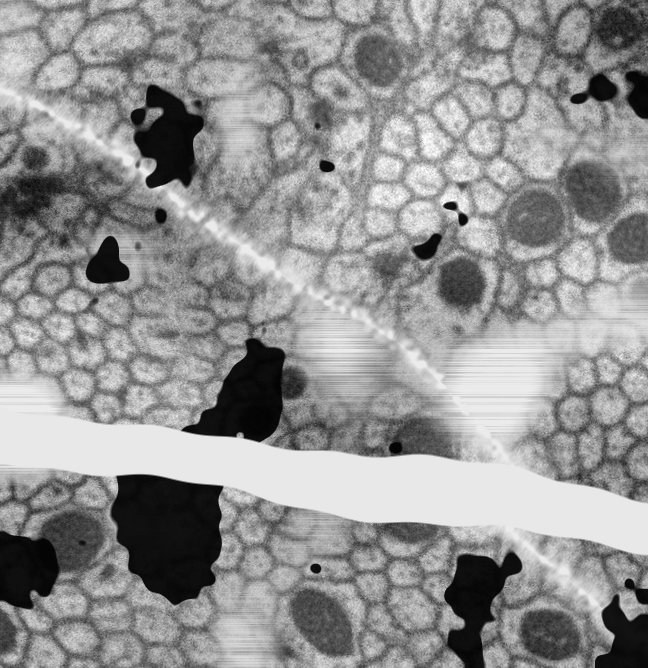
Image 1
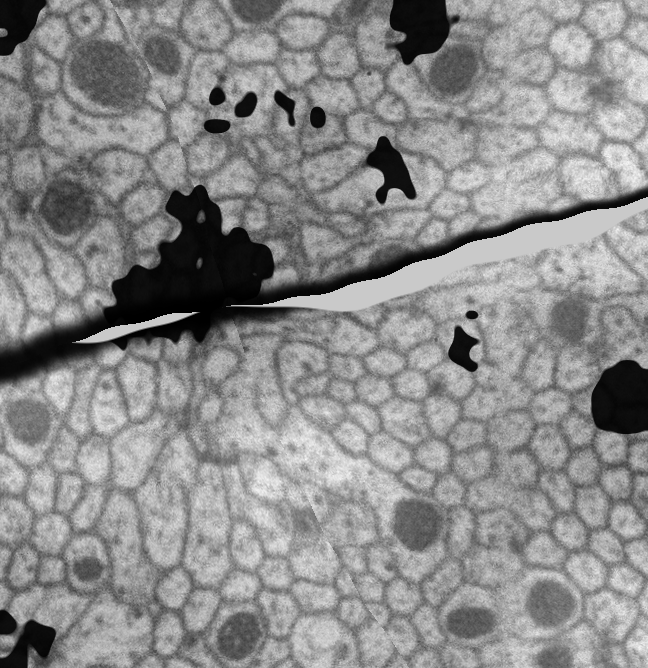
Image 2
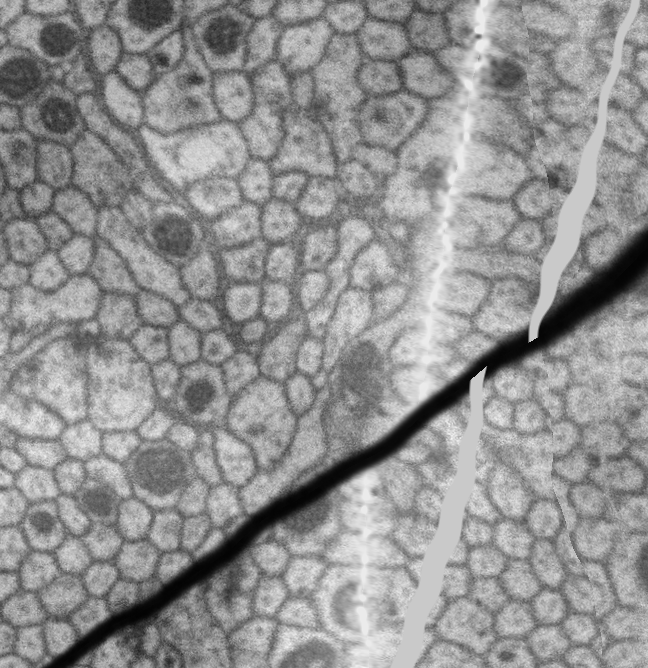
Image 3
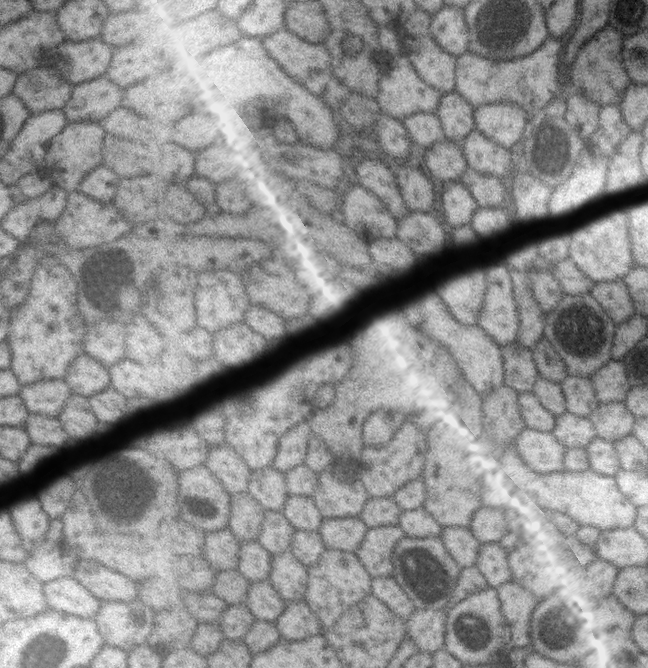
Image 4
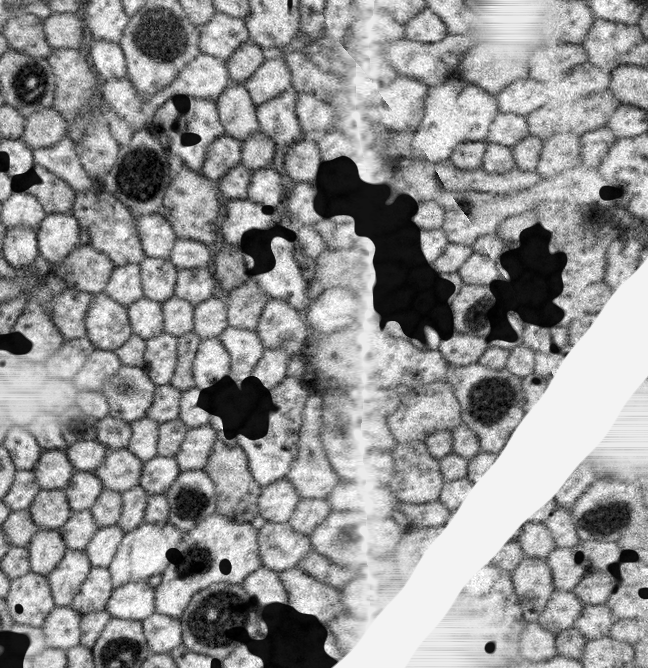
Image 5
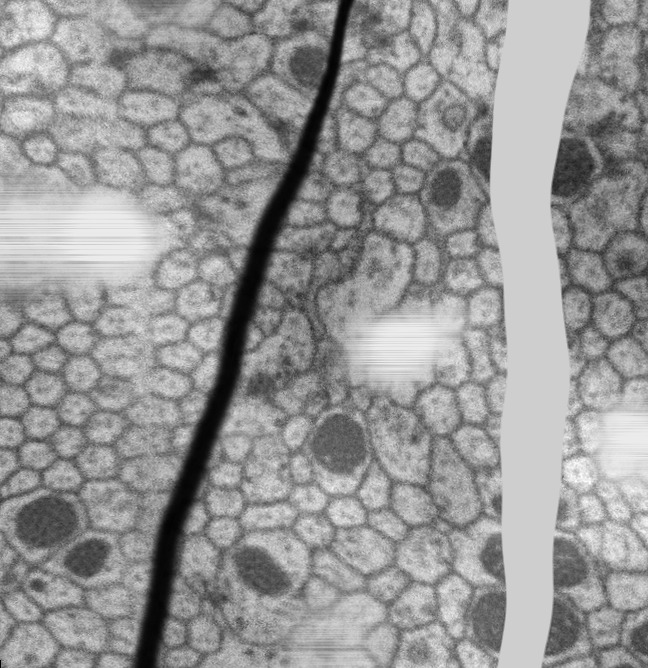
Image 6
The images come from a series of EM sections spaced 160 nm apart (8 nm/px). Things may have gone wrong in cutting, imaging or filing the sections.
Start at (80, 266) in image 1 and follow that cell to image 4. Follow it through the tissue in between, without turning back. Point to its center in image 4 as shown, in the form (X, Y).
(106, 342)

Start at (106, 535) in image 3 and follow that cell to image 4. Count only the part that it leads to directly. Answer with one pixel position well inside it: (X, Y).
(645, 401)

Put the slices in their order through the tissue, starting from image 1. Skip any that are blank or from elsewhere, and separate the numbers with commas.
1, 6, 5, 2, 4, 3

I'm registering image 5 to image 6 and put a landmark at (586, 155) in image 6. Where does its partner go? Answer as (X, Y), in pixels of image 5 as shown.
(118, 169)

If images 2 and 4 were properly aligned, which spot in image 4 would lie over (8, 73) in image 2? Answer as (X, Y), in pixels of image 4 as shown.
(595, 21)

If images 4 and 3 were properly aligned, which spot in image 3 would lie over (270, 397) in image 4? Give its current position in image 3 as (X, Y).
(486, 450)

